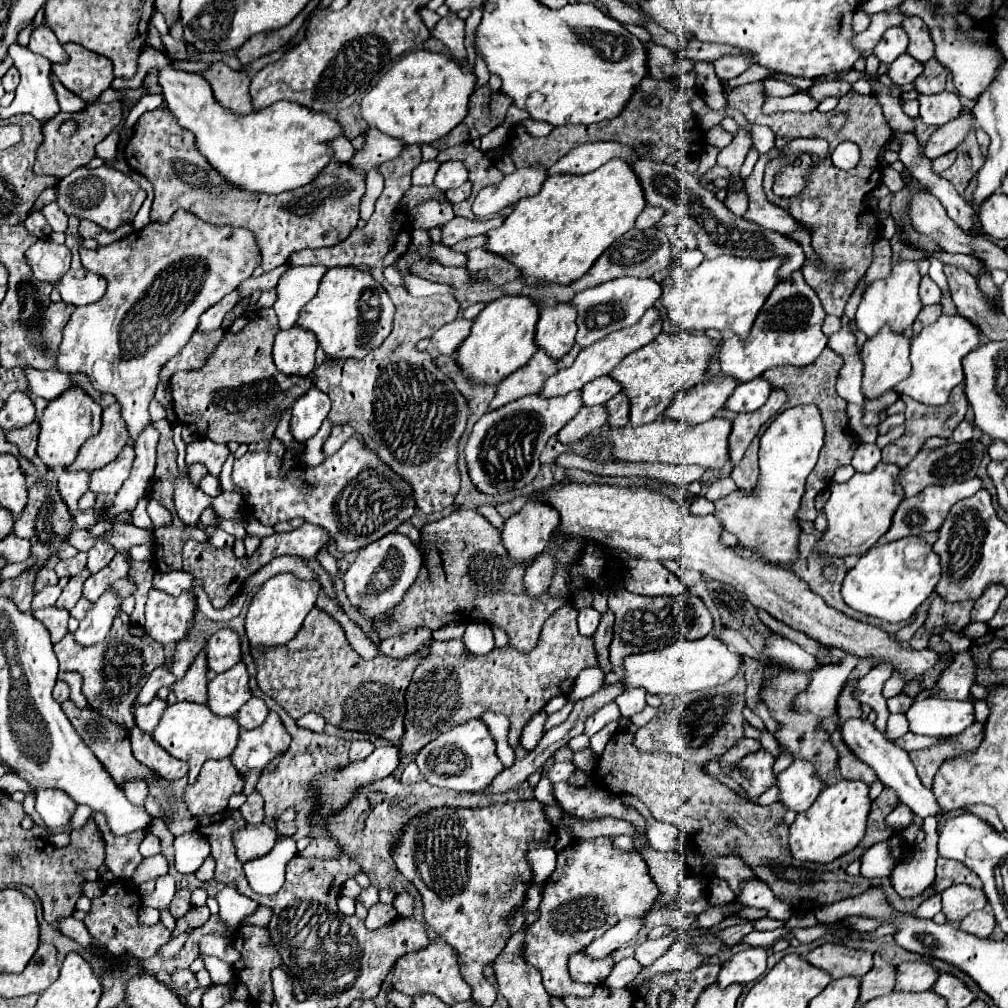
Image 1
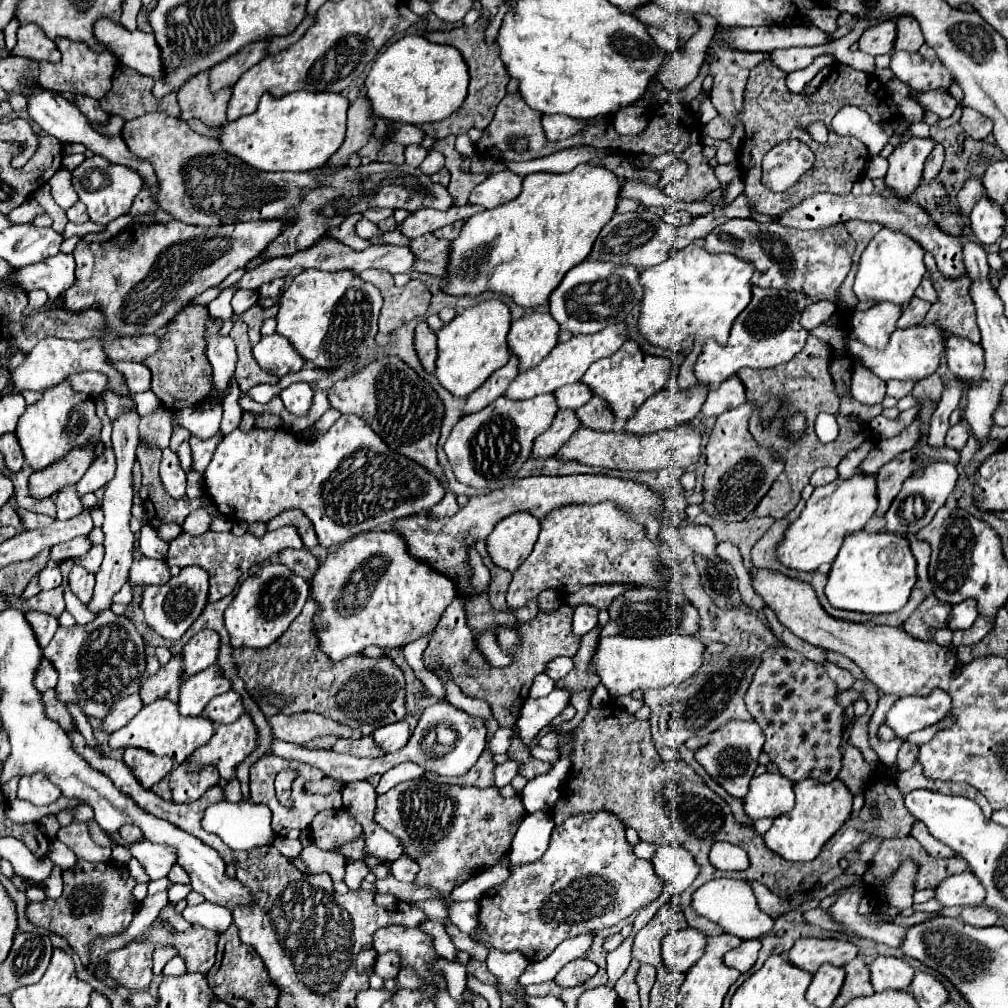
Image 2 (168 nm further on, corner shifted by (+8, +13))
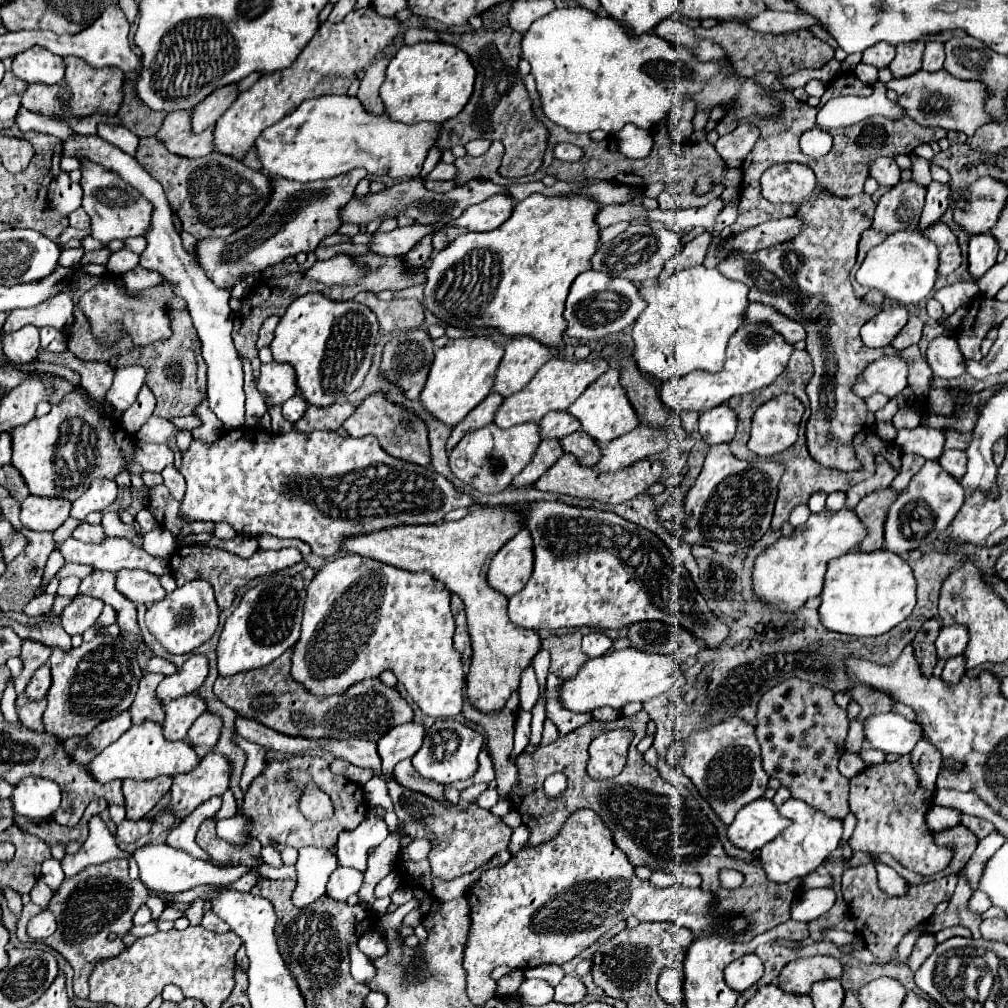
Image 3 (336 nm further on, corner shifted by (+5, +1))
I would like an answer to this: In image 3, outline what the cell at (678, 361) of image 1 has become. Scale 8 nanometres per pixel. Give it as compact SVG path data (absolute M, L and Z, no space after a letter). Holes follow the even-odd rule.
M611 368L605 374L601 374L571 406L569 410L579 422L581 422L581 430L591 436L597 444L607 444L627 432L631 432L633 428L639 426L639 418L633 410L633 406L627 402L627 394L619 384L619 370Z

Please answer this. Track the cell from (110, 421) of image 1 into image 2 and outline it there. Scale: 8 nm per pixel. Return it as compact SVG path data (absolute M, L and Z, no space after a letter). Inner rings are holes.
M96 442L70 450L60 462L52 462L48 470L34 470L30 476L30 494L34 498L44 498L56 494L66 484L76 484L84 472L90 468L96 454Z

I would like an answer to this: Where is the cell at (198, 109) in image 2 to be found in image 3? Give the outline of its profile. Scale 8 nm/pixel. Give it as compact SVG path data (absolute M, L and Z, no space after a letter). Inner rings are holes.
M177 110L165 116L155 138L171 150L171 154L181 154L183 158L201 158L213 152L213 128L203 134L191 132L191 110Z

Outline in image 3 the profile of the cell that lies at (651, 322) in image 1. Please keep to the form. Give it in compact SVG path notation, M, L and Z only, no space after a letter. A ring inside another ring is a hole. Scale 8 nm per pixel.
M553 358L545 362L545 366L533 376L533 380L523 390L503 400L493 422L501 428L511 428L525 422L539 422L539 418L553 410L567 410L585 392L585 388L603 372L607 372L607 362L603 358L581 362L565 362L561 358Z

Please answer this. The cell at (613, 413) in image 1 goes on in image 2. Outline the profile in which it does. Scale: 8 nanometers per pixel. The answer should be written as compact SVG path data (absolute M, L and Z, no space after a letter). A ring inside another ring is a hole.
M592 396L584 406L580 406L576 414L582 426L588 426L592 430L612 430L614 428L612 410L608 410L608 406L604 406L604 402L600 402L600 398L596 396Z

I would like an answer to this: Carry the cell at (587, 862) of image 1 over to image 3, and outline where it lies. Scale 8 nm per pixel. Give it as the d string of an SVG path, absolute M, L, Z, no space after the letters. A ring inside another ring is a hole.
M577 810L571 814L561 830L549 842L535 848L523 848L503 866L493 866L481 874L481 878L465 894L469 902L469 934L465 942L465 970L467 970L467 994L475 1006L485 1004L493 996L491 972L497 966L511 966L519 970L535 968L541 964L565 964L573 960L581 950L599 940L617 922L635 916L639 922L675 922L689 928L693 934L717 932L717 934L743 934L749 924L739 914L725 916L721 924L713 918L715 896L701 888L655 888L635 876L627 856L615 846L611 832L593 810Z

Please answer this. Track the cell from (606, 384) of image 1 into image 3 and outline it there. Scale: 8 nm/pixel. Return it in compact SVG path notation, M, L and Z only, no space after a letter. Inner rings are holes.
M551 412L547 418L541 418L537 422L541 440L561 440L577 430L581 430L577 418L573 418L569 412Z

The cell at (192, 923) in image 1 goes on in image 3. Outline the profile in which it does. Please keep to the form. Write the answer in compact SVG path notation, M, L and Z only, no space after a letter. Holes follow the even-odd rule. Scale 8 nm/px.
M205 912L201 926L203 926L205 930L211 930L211 932L229 932L229 930L231 930L215 912Z

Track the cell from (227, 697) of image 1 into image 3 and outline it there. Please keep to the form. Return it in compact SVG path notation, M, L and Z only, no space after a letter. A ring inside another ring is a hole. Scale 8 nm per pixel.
M197 694L175 698L163 704L165 720L163 720L163 736L171 742L185 740L189 726L205 712L205 702L197 698Z

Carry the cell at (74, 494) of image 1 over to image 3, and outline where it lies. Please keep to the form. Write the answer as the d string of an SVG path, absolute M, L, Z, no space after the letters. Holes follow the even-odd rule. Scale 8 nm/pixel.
M81 524L73 530L73 538L89 544L99 544L105 538L105 532L101 526L91 526L91 524Z

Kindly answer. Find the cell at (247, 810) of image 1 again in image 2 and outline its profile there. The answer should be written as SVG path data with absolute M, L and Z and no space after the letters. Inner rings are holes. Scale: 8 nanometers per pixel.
M234 778L234 780L230 780L226 786L224 786L224 794L226 794L226 800L228 802L240 802L244 796L242 796L242 792L240 792L240 782Z

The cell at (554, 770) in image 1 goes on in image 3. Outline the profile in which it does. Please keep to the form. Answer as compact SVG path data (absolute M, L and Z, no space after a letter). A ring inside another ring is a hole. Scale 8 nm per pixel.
M485 790L477 800L475 800L475 804L479 804L479 806L483 806L483 808L491 808L491 806L495 806L497 804L497 800L499 800L499 794L497 794L497 790Z

